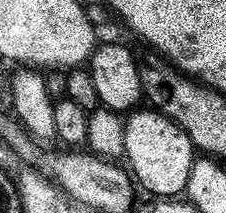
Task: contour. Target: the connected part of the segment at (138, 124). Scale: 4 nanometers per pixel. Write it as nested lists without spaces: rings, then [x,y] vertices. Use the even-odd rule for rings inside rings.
[[[137,109],[125,119],[125,154],[124,158],[129,159],[127,162],[128,170],[131,172],[132,178],[136,180],[139,187],[145,191],[150,191],[153,197],[177,197],[184,192],[187,181],[191,177],[191,169],[193,168],[193,160],[195,158],[195,148],[193,143],[187,137],[187,133],[183,133],[183,129],[179,129],[179,125],[175,125],[168,119],[166,115],[161,115],[158,111],[152,109]]]

